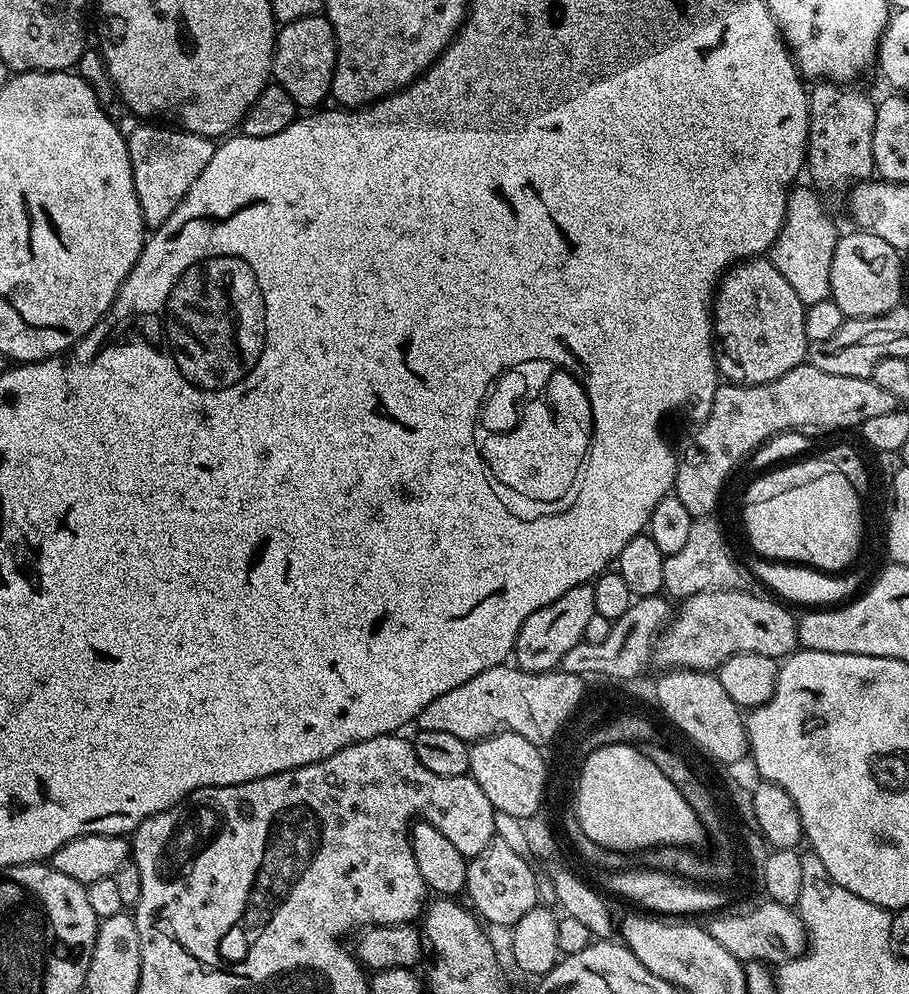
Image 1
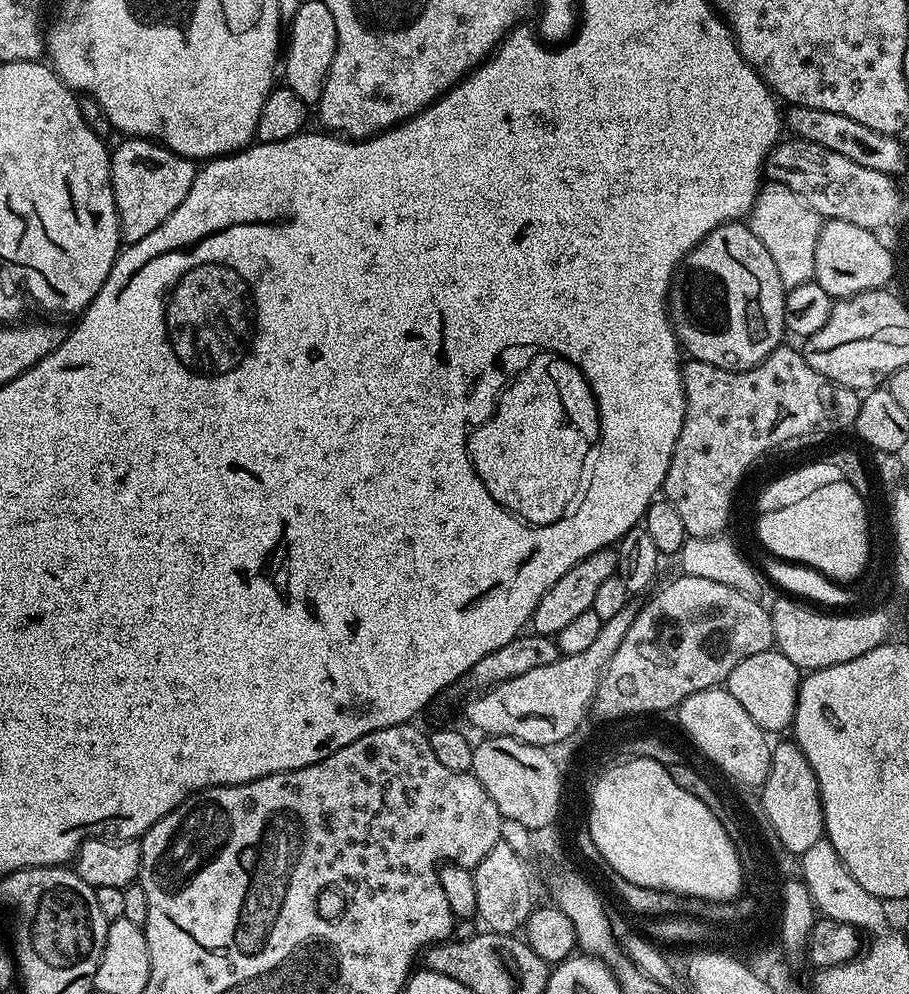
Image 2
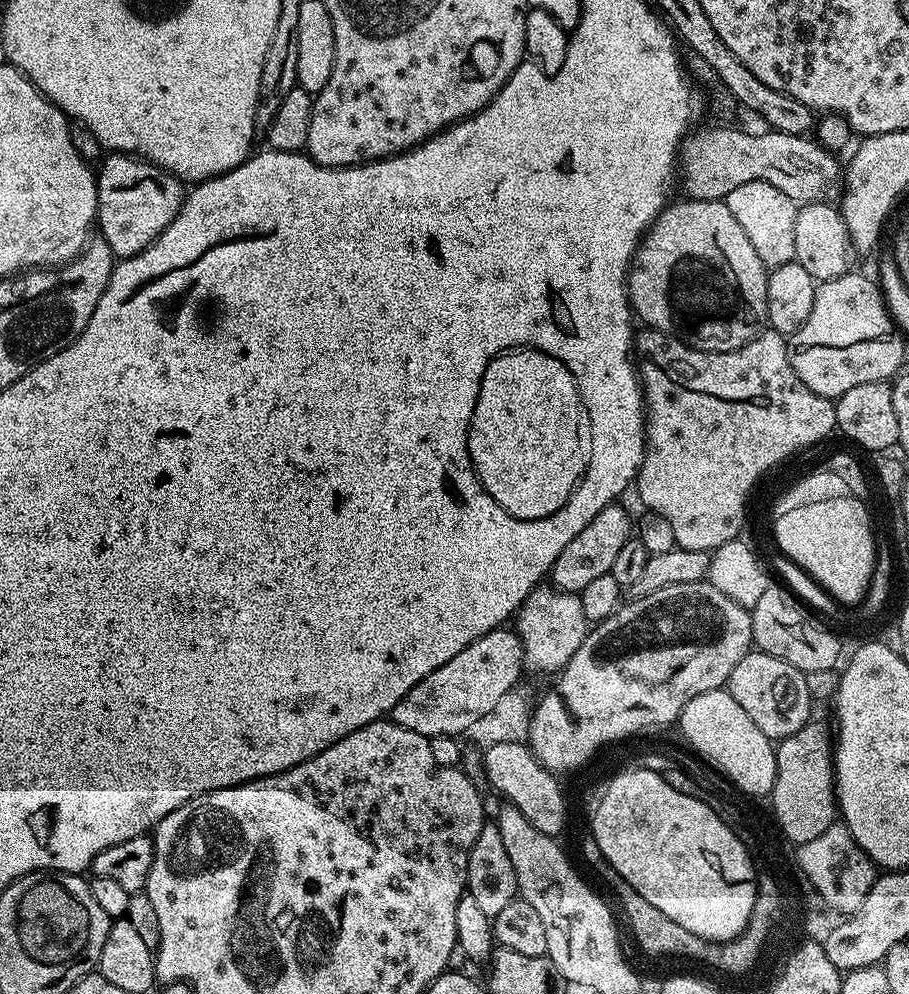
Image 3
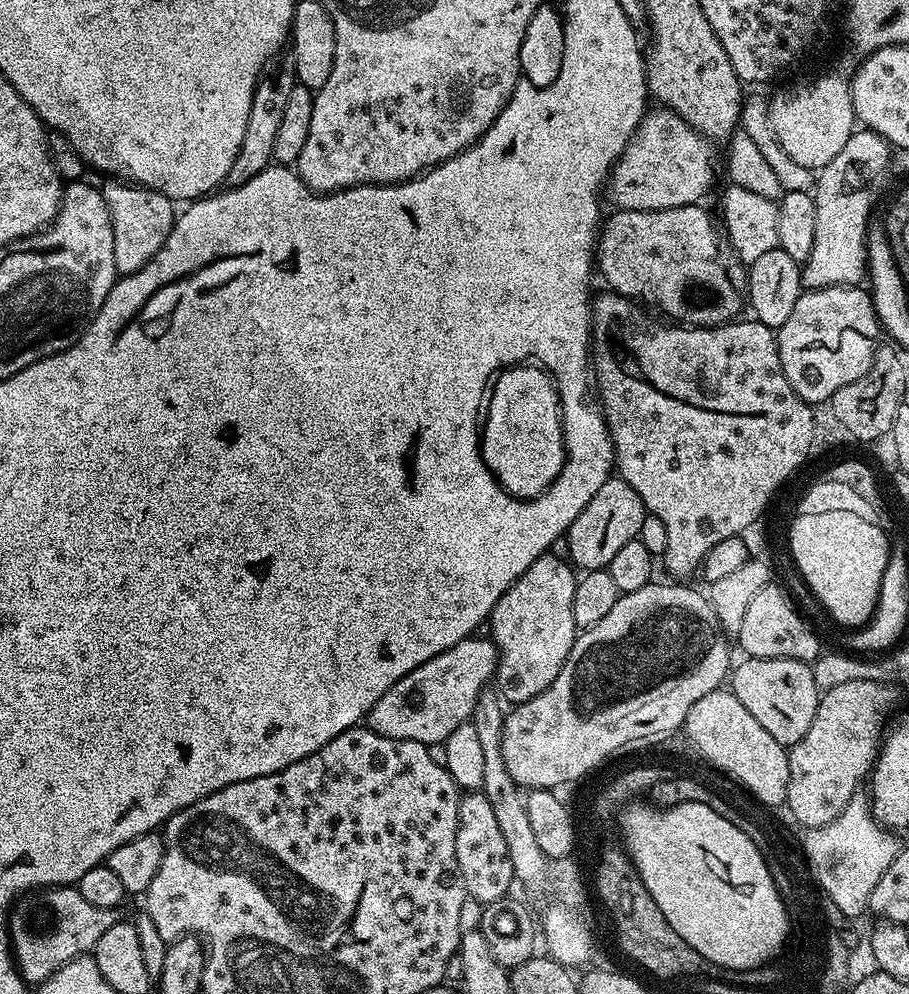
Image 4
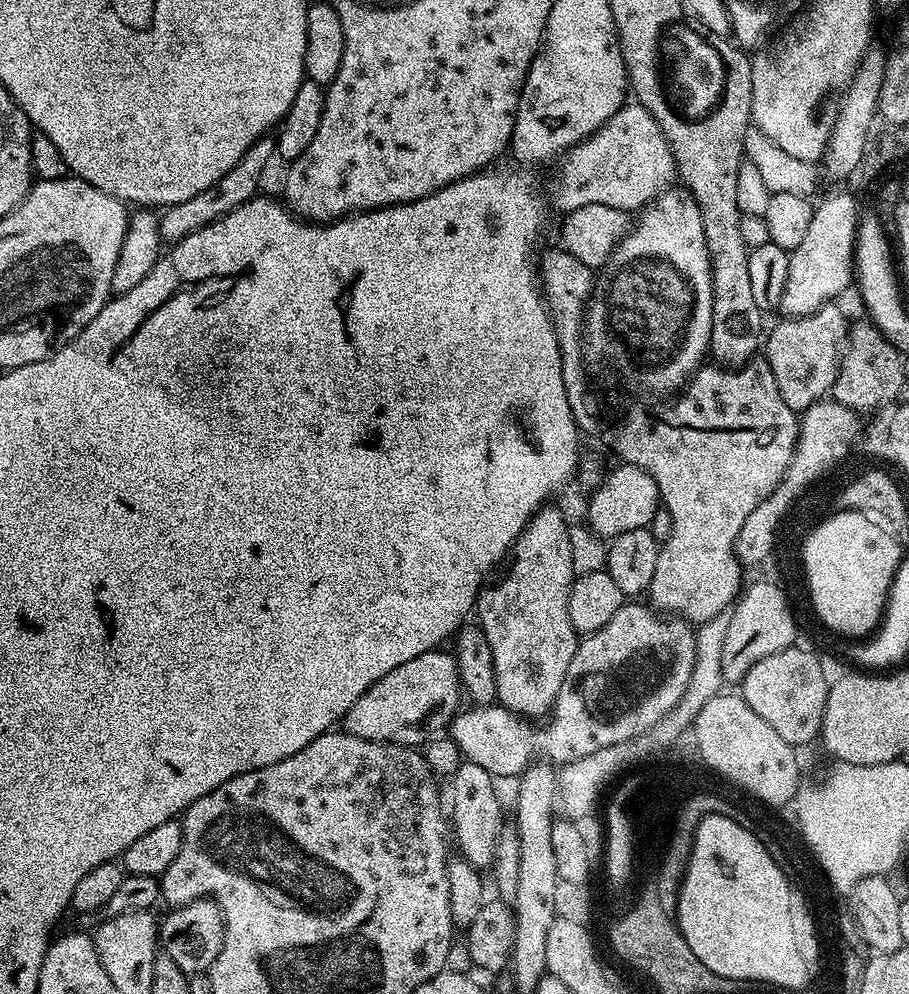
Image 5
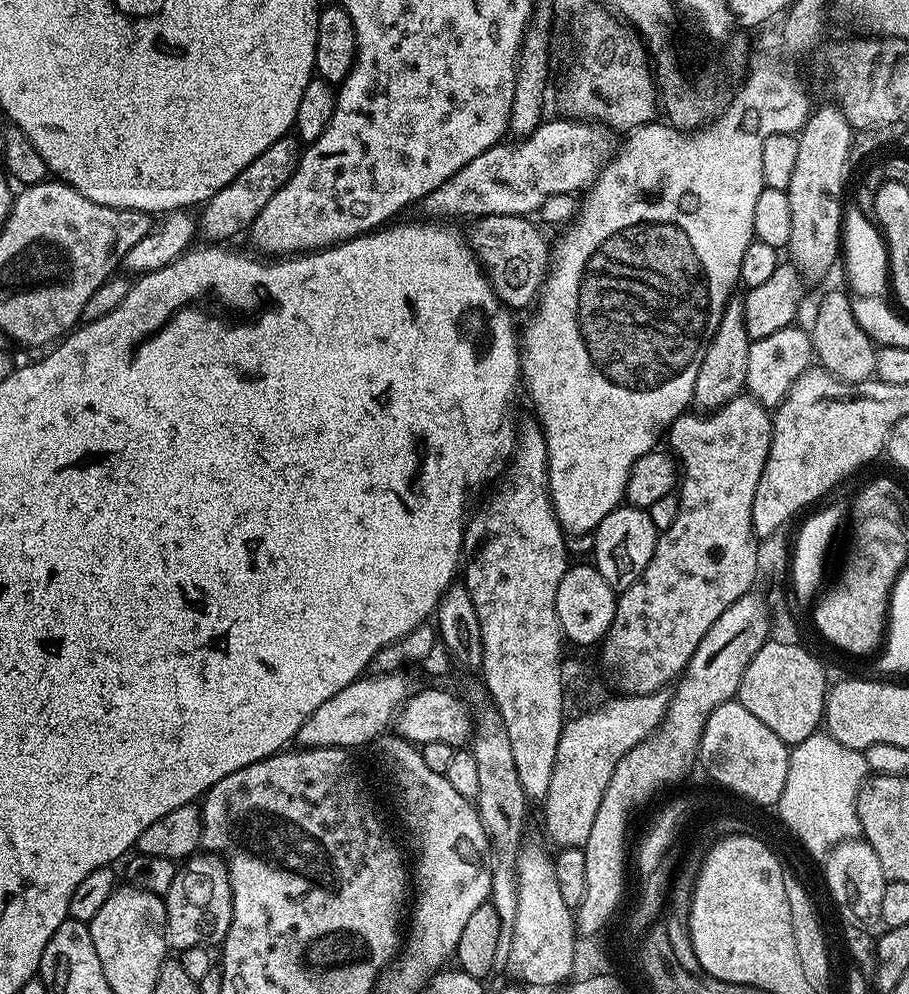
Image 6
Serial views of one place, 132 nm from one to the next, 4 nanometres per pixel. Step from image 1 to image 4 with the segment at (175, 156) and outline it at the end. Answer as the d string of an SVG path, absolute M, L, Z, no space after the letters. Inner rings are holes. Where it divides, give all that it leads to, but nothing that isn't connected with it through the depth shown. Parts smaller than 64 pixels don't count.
M112 178L108 185L103 185L104 201L110 210L112 229L114 230L114 262L117 273L127 274L145 268L158 254L158 250L168 241L172 225L178 215L174 201L157 188L147 188L144 184L125 182Z

